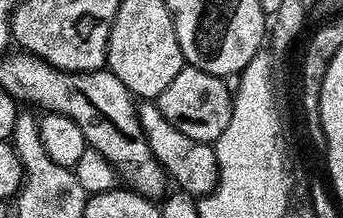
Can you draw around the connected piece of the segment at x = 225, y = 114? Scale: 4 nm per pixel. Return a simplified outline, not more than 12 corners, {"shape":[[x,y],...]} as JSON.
{"shape":[[187,64],[155,101],[191,140],[231,120],[224,78]]}

